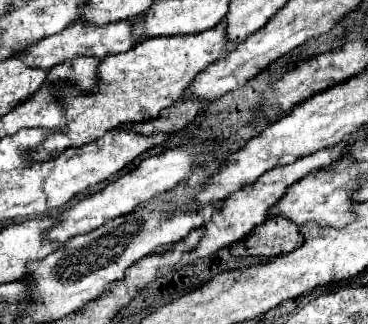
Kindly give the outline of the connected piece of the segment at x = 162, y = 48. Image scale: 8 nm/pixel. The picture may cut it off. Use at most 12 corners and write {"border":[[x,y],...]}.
{"border":[[225,23],[153,37],[61,99],[69,121],[33,161],[149,121],[225,57]]}

